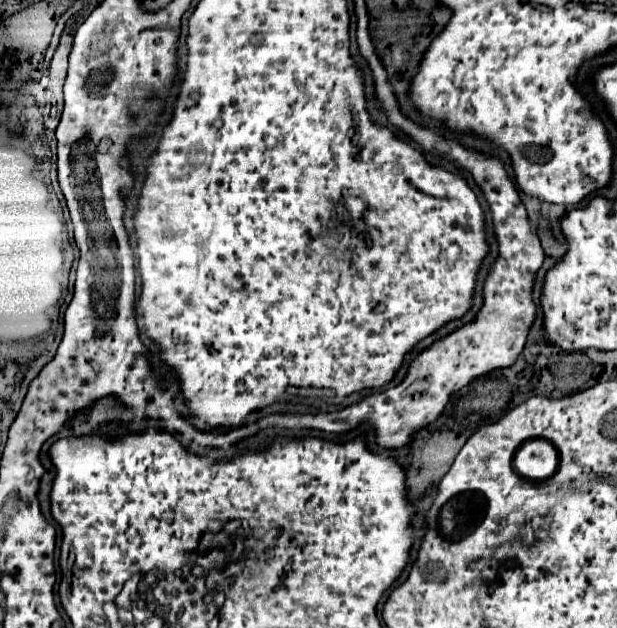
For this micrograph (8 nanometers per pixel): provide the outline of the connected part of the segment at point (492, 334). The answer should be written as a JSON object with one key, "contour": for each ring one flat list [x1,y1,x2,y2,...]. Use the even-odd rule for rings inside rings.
{"contour":[[448,141,448,149,444,149,446,155,450,155,450,159,458,159,458,165,462,169,466,169,472,177,474,177,474,183,480,187,482,195,486,197,488,205,490,205,490,213,492,213,492,227,494,227,494,233,496,233,496,243,498,243,498,257,496,261,490,265,488,269,488,275,486,275,486,281,484,281,484,287,482,287,482,295,484,295,484,303,480,307,480,311,476,313,474,321,462,325,460,329,448,333,446,337,440,337,438,341,434,341,430,347,426,347,422,353,418,353,412,361,410,361,410,367,408,367,408,373,404,377,402,383,390,387,390,389,384,389,380,393,372,393,372,395,366,395,362,397,360,401,356,403,350,403,348,407,340,409,340,411,334,411,334,413,306,413,306,415,290,415,290,413,268,413,264,417,262,423,266,423,268,427,270,425,278,425,278,427,296,427,296,429,320,429,320,431,328,431,328,433,344,433,344,431,350,431,354,427,358,427,360,423,368,421,374,429,376,429,376,439,382,447,402,447,406,445,410,439,412,439,412,433,418,431,420,427,428,425,430,421,434,421,446,407,448,399,452,393,460,391,464,385,468,385,472,379,480,377,480,375,486,375,494,369,500,369,500,367,508,367,516,361,518,353,522,351,524,343,526,343,526,335,528,335,528,329,536,317,536,303,532,301,532,281,534,281,534,273,540,269,542,261,544,261,544,251,540,247,540,241,538,237,532,233,530,225,528,225,528,213,524,209,524,205,520,203,520,195,514,187,514,183,508,179,502,163,498,159,488,159,484,155,476,155,474,151,454,143,454,141],[416,379,426,379,430,383,430,387,426,389,426,393,414,393,414,395,408,395,408,385]]}

